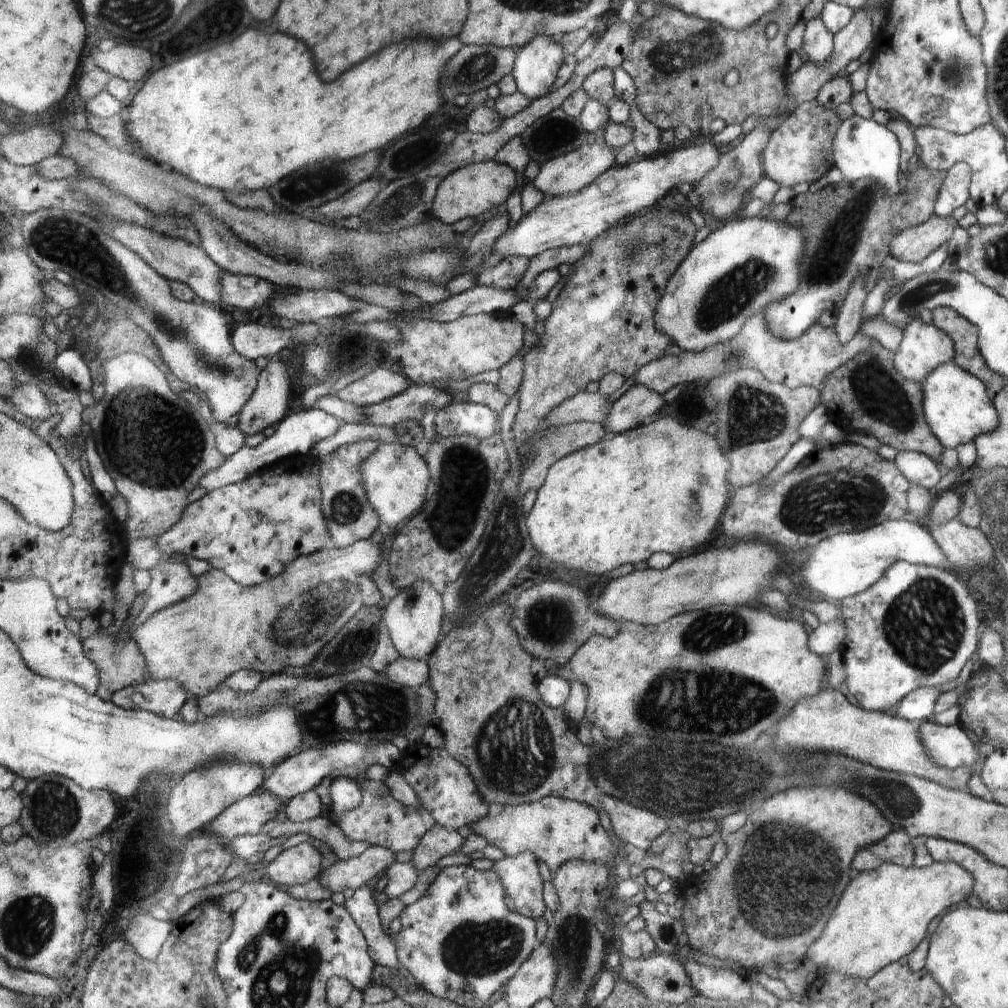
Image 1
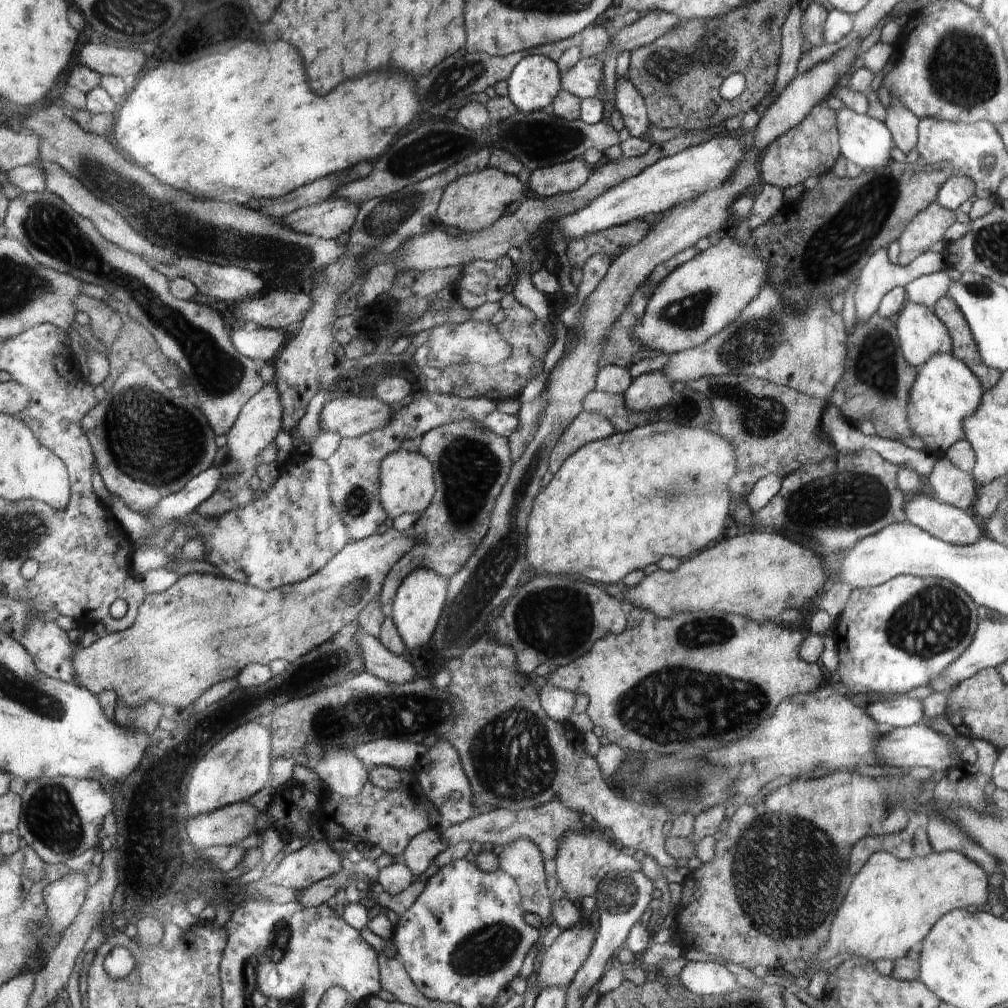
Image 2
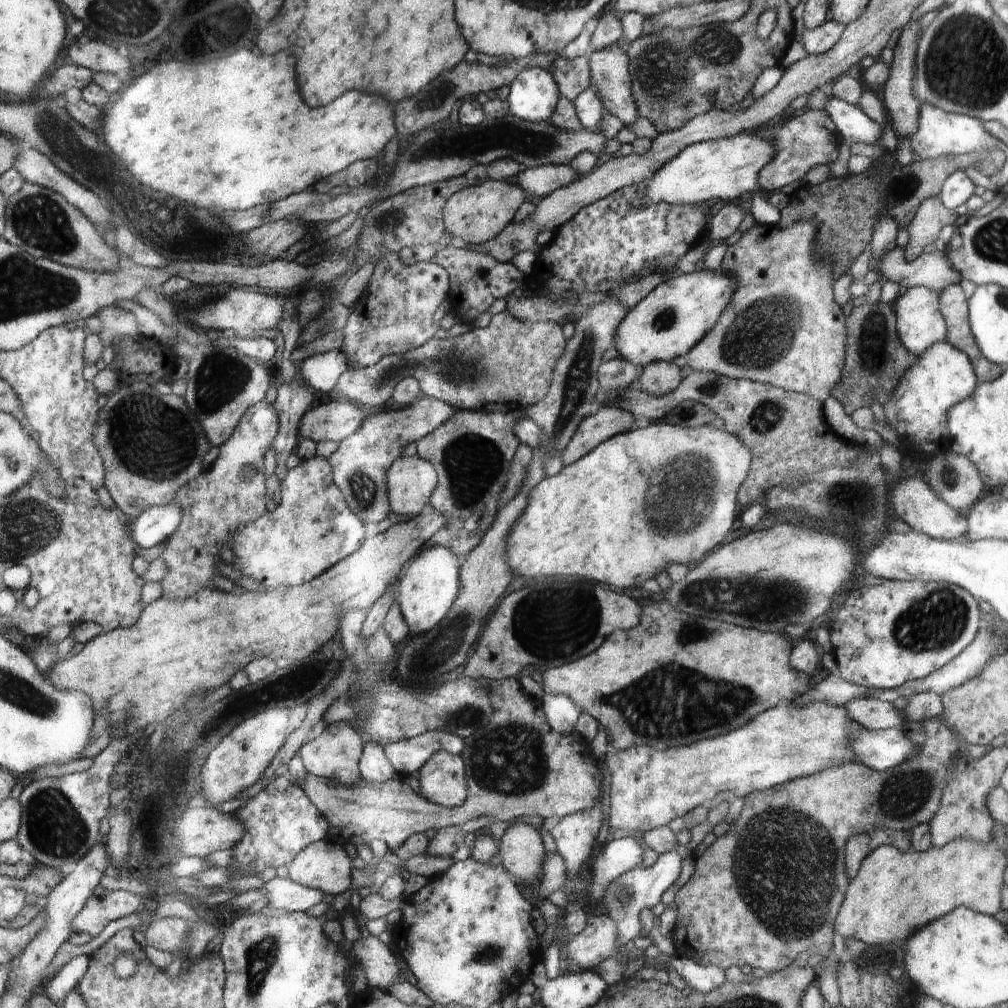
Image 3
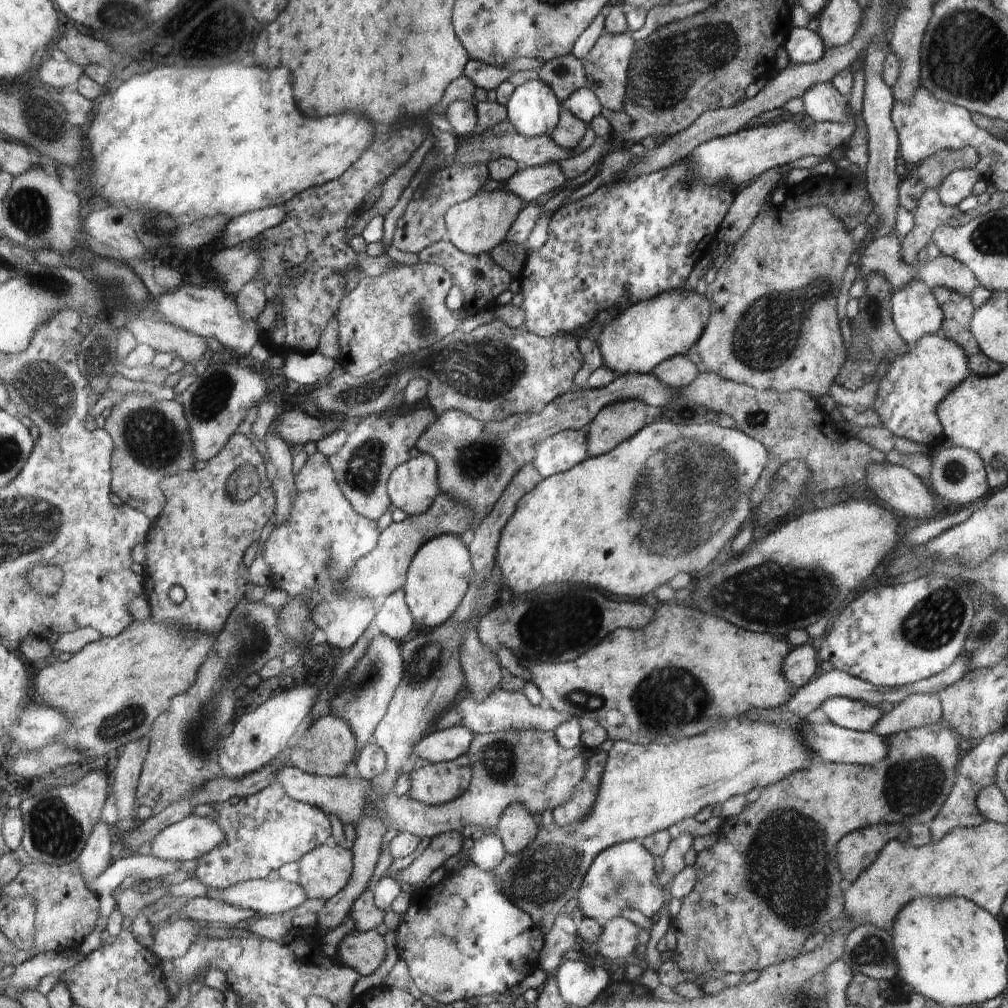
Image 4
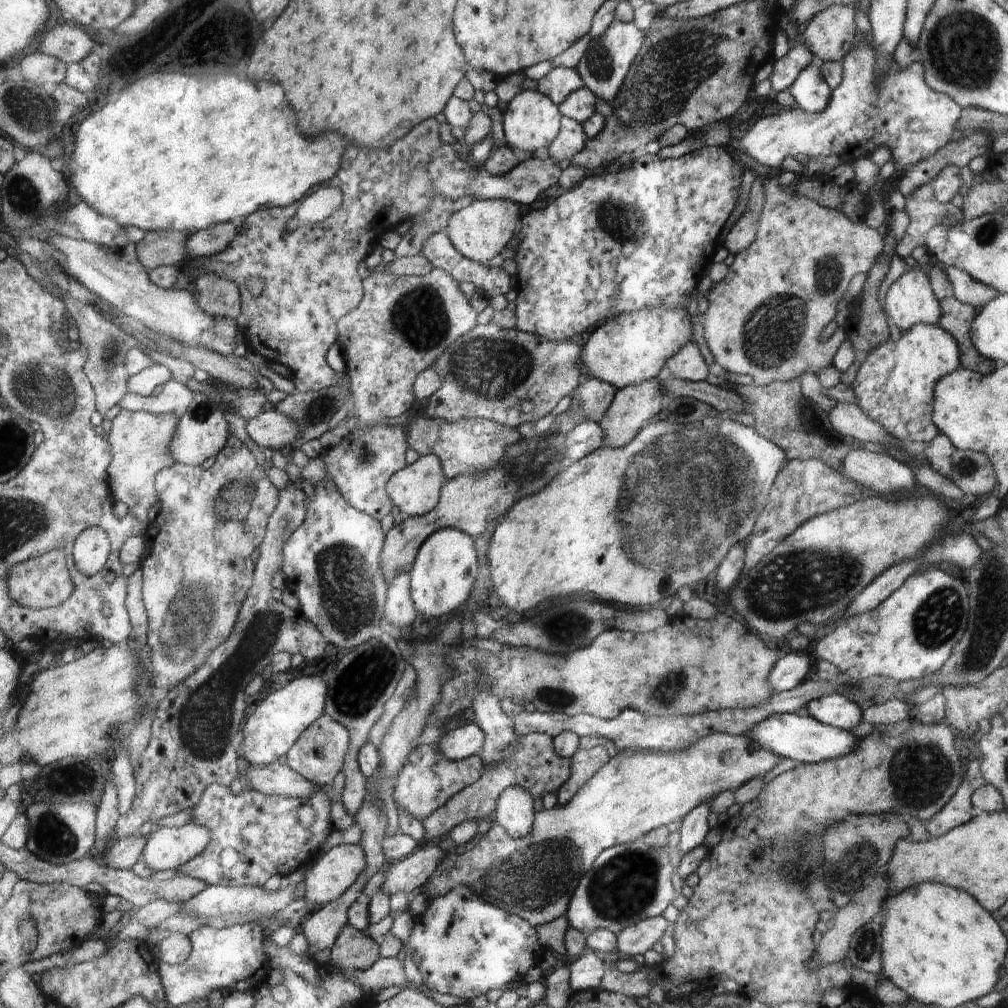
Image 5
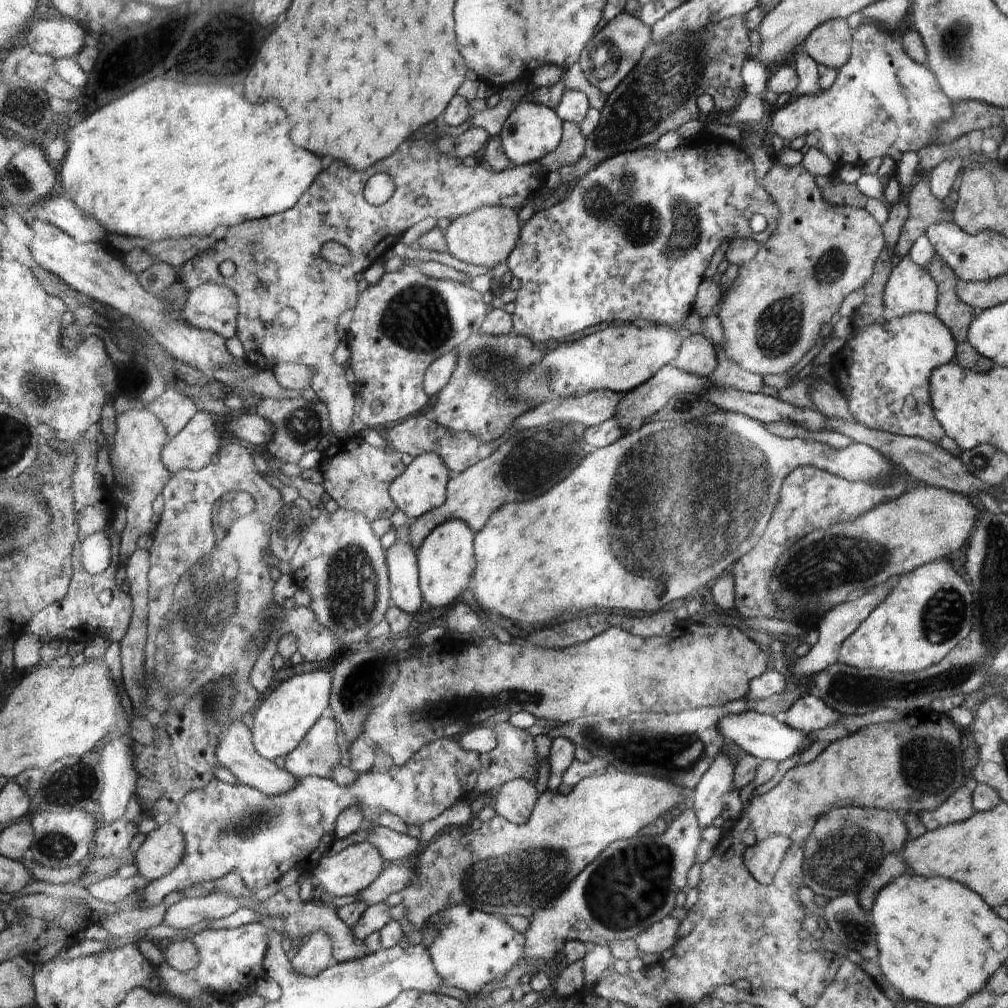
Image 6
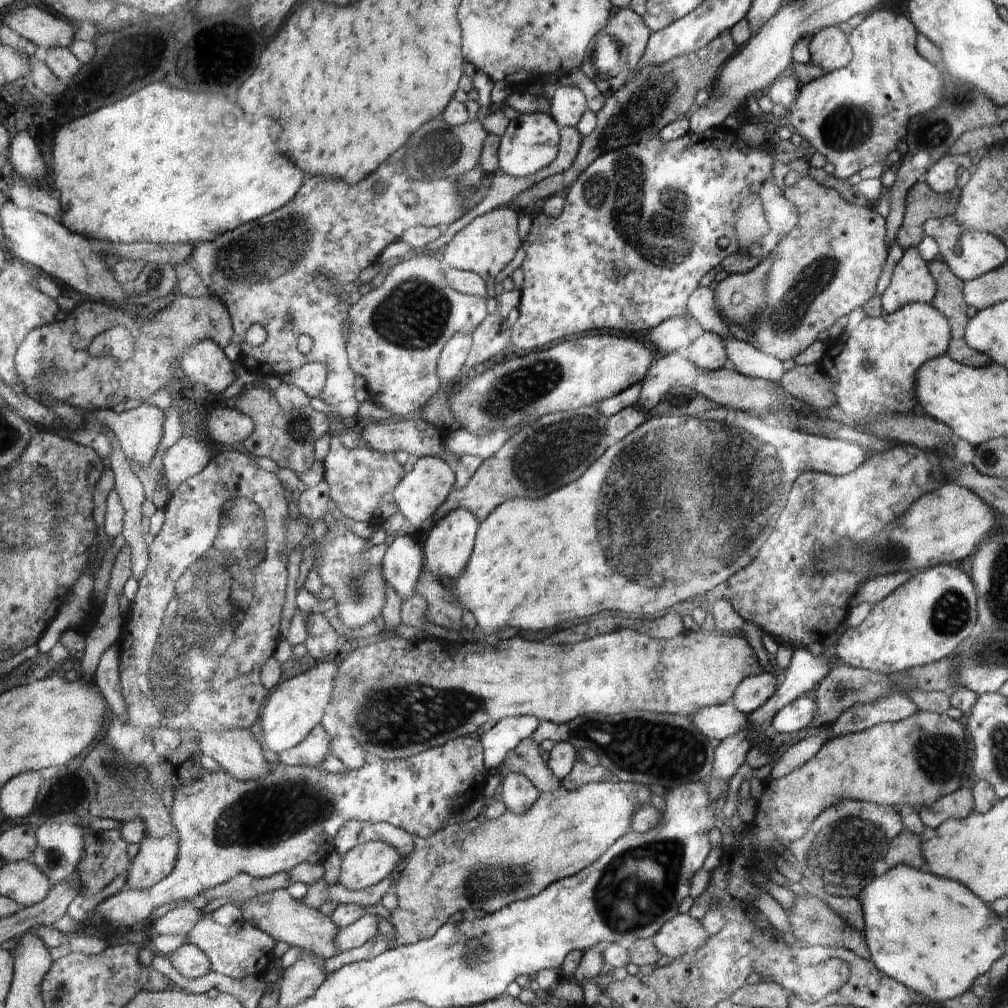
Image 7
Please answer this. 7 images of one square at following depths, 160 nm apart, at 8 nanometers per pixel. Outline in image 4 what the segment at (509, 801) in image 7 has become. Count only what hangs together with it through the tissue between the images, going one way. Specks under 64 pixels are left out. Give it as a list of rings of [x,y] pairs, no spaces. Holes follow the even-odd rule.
[[[518,803],[506,808],[493,832],[502,841],[505,852],[515,859],[534,842],[538,827],[531,812]]]

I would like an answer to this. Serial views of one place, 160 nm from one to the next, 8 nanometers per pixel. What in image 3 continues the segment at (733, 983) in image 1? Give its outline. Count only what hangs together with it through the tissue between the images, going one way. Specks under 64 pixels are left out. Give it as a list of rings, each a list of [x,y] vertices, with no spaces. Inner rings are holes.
[[[676,955],[669,958],[669,961],[676,972],[690,984],[690,988],[698,992],[710,992],[726,982],[724,972],[716,966],[704,966],[694,959]]]

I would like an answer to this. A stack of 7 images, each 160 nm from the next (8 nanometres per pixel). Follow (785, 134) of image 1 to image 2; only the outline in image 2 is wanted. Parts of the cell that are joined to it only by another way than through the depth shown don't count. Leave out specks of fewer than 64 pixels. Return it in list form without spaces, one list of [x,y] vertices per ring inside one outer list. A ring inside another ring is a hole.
[[[825,101],[820,102],[809,110],[809,113],[798,126],[791,128],[786,134],[779,136],[767,146],[758,162],[758,180],[762,180],[766,185],[774,185],[784,190],[790,186],[806,182],[810,176],[819,177],[821,174],[832,170],[840,154],[837,111],[829,108]]]

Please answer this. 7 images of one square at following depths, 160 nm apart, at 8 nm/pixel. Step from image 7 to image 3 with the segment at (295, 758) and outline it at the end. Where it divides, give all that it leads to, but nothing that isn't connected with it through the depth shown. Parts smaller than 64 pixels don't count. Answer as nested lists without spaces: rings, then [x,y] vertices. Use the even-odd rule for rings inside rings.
[[[334,721],[328,723],[322,733],[316,738],[305,742],[300,747],[299,756],[302,758],[304,768],[311,775],[330,779],[339,785],[356,785],[362,780],[360,771],[360,760],[364,754],[364,745],[360,733],[355,730],[348,721]]]

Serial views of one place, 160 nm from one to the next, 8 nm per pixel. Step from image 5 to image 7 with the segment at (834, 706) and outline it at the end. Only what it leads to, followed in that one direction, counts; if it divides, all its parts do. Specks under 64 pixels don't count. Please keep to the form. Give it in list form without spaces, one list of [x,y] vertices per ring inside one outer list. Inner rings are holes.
[[[798,697],[774,715],[770,724],[771,732],[782,736],[794,735],[811,723],[814,713],[815,702],[808,697]]]

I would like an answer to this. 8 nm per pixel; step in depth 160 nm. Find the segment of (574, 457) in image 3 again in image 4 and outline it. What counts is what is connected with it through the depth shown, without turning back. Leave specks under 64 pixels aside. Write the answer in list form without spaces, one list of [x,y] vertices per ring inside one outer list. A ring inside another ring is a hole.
[[[626,399],[605,406],[586,427],[589,456],[595,457],[609,453],[621,442],[632,438],[646,425],[644,418],[646,418],[646,405],[639,400]]]

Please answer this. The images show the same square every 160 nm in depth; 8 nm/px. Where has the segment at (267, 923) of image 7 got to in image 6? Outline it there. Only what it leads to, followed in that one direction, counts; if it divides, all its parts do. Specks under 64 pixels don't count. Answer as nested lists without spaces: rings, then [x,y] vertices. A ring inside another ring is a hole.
[[[294,882],[294,884],[280,889],[274,896],[260,901],[258,908],[254,910],[260,916],[274,916],[274,918],[280,916],[284,920],[284,933],[289,940],[304,940],[311,933],[313,934],[314,930],[324,930],[333,942],[333,957],[337,963],[366,958],[371,953],[364,944],[364,940],[357,938],[351,927],[337,914],[336,908],[327,901],[318,898],[310,901],[303,900],[298,894],[297,888],[298,883]]]

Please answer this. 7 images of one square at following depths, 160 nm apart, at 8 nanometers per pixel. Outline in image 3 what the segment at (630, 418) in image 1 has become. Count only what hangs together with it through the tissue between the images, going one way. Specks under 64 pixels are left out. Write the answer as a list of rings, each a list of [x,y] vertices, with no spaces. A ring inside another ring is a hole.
[[[656,361],[646,365],[643,369],[644,371],[635,385],[651,395],[662,396],[672,393],[682,382],[681,368],[672,361]]]

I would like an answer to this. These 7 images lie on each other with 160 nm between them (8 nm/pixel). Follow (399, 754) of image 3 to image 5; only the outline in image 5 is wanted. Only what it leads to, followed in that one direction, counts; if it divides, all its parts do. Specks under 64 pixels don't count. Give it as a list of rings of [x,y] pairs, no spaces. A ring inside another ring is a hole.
[[[460,721],[442,732],[438,746],[446,758],[457,761],[479,754],[484,742],[485,731],[481,727],[474,721]]]

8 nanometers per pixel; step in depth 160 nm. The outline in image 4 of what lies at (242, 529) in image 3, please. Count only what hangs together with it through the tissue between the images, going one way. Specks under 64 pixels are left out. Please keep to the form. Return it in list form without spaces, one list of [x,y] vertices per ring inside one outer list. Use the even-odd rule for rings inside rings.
[[[320,451],[308,456],[305,464],[301,468],[298,475],[295,476],[295,483],[297,486],[297,499],[294,501],[292,510],[289,514],[289,519],[281,527],[274,527],[270,533],[266,544],[264,544],[264,560],[266,564],[270,567],[271,576],[268,580],[270,582],[270,587],[278,587],[281,590],[286,590],[290,597],[301,597],[305,599],[305,602],[309,604],[310,614],[312,614],[312,622],[316,626],[317,631],[321,633],[321,638],[327,640],[332,646],[340,648],[341,650],[348,651],[352,649],[354,644],[364,636],[364,632],[369,628],[371,624],[376,620],[376,612],[374,611],[374,600],[366,597],[357,597],[352,593],[347,593],[346,589],[343,589],[343,583],[346,582],[346,579],[349,577],[350,571],[354,568],[354,565],[357,564],[358,560],[372,552],[378,544],[378,536],[381,536],[378,526],[376,526],[376,521],[373,519],[366,518],[365,516],[358,514],[351,502],[346,500],[344,493],[340,490],[338,483],[336,482],[336,477],[332,467],[329,465],[329,459],[325,454],[322,454]]]

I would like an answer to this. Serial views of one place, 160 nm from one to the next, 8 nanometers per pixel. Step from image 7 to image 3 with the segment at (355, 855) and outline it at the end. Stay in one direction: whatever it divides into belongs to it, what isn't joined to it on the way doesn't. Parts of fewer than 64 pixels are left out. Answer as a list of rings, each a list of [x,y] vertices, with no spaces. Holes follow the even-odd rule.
[[[325,838],[297,854],[288,866],[289,877],[304,886],[338,896],[351,884],[352,864],[343,844]]]

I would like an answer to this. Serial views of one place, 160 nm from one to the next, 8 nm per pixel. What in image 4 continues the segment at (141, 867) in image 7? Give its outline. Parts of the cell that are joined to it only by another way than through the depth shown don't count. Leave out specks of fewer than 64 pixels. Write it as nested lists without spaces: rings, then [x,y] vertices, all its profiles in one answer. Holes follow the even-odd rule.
[[[186,815],[180,822],[163,828],[151,842],[151,854],[159,859],[184,862],[185,860],[197,860],[216,849],[218,845],[224,844],[225,832],[217,822],[210,817],[199,817],[197,815]]]

